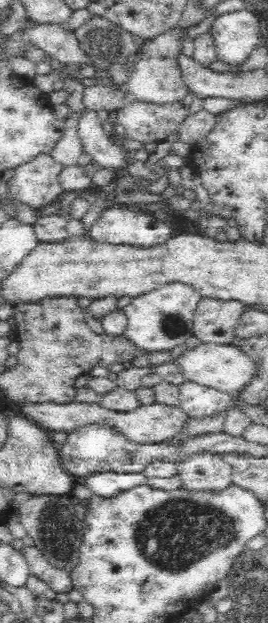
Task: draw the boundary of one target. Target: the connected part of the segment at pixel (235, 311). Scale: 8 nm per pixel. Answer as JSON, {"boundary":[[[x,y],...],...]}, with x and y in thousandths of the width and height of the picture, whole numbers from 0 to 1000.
{"boundary":[[[754,478],[720,512],[720,538],[750,551],[866,552],[899,506],[929,494],[899,482]]]}

